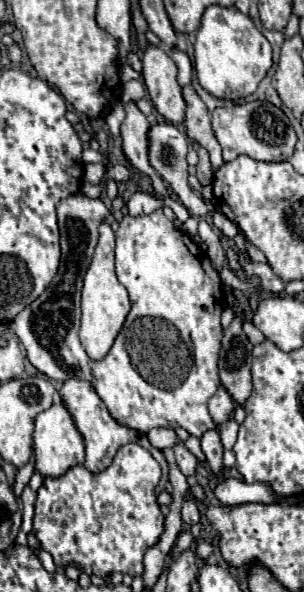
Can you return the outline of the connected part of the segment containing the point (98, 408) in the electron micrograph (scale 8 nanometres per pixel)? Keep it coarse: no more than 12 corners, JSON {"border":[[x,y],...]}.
{"border":[[66,380],[60,398],[86,440],[86,466],[102,472],[120,446],[144,444],[168,480],[168,462],[144,434],[118,424],[90,382]]}

